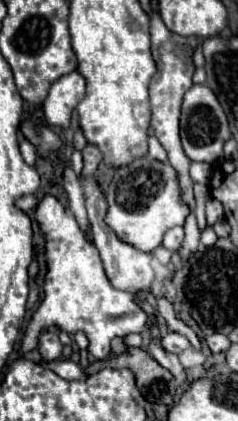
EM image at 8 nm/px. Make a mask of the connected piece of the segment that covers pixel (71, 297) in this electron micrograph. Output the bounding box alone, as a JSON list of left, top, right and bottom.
[23,195,147,359]

